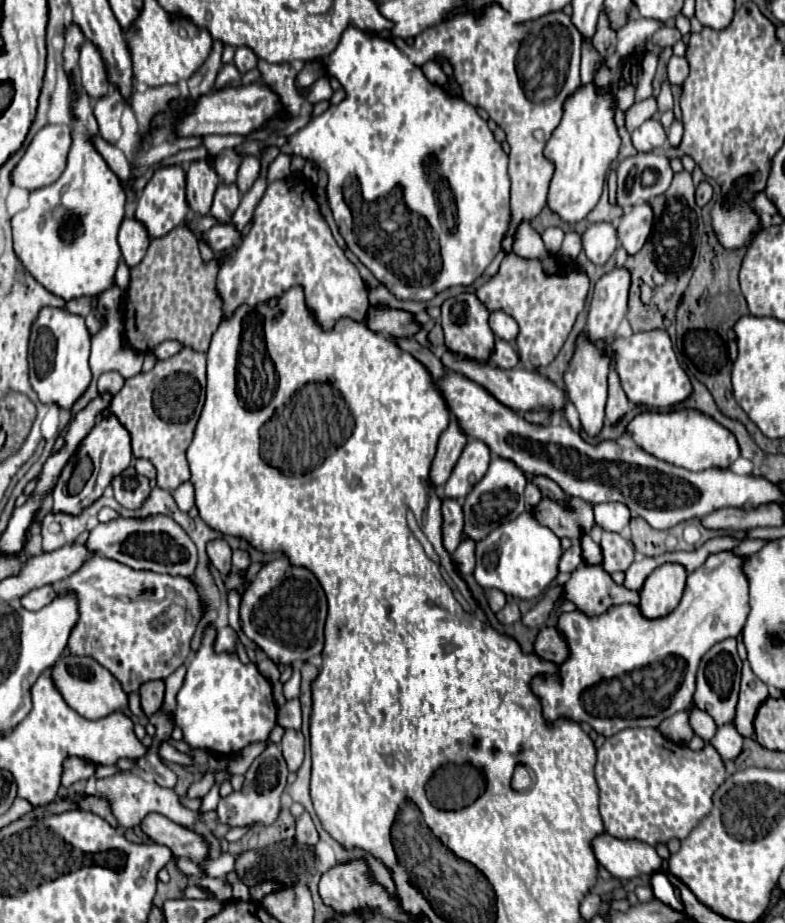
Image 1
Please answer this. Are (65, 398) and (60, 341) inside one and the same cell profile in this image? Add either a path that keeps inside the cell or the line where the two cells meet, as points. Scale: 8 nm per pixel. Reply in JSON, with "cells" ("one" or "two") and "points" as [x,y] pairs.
{"cells":"one","points":[[61,370]]}

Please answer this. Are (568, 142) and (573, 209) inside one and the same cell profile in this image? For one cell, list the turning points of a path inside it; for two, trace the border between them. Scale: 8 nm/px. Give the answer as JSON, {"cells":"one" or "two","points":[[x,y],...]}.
{"cells":"one","points":[[588,159],[582,206]]}

